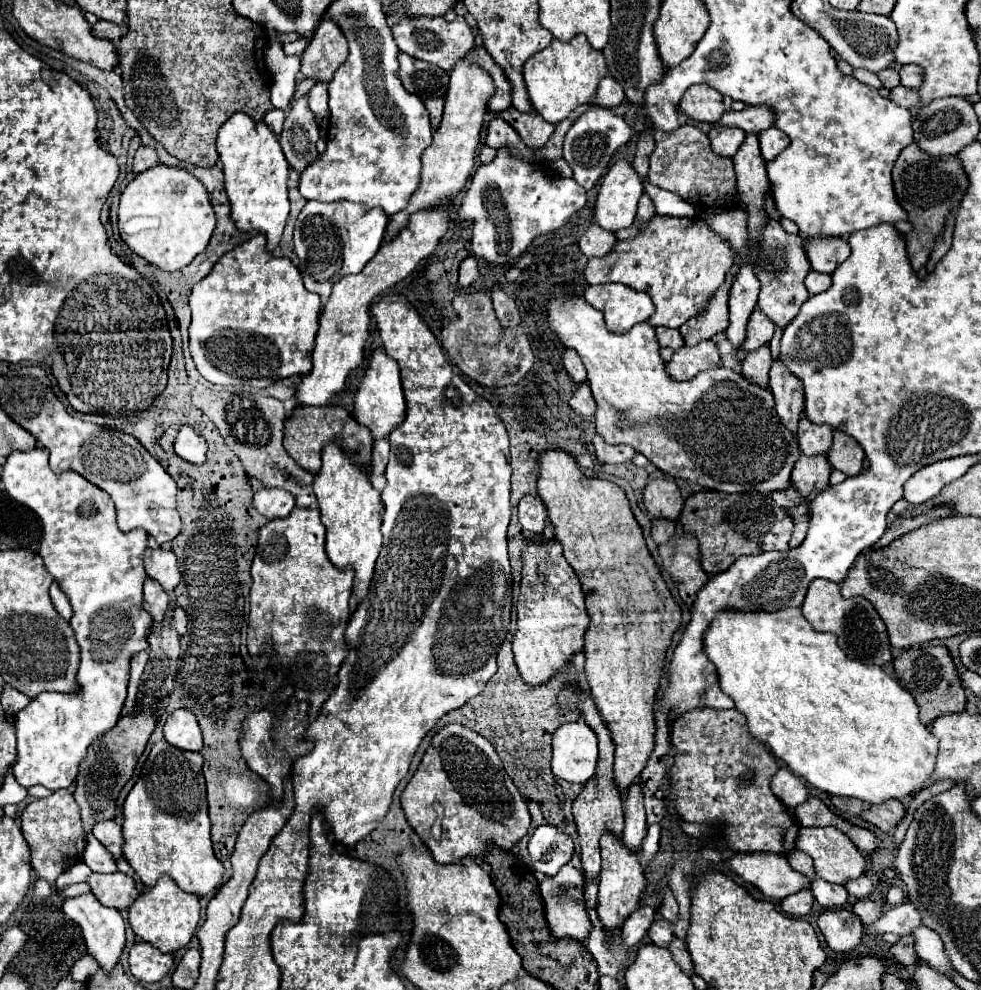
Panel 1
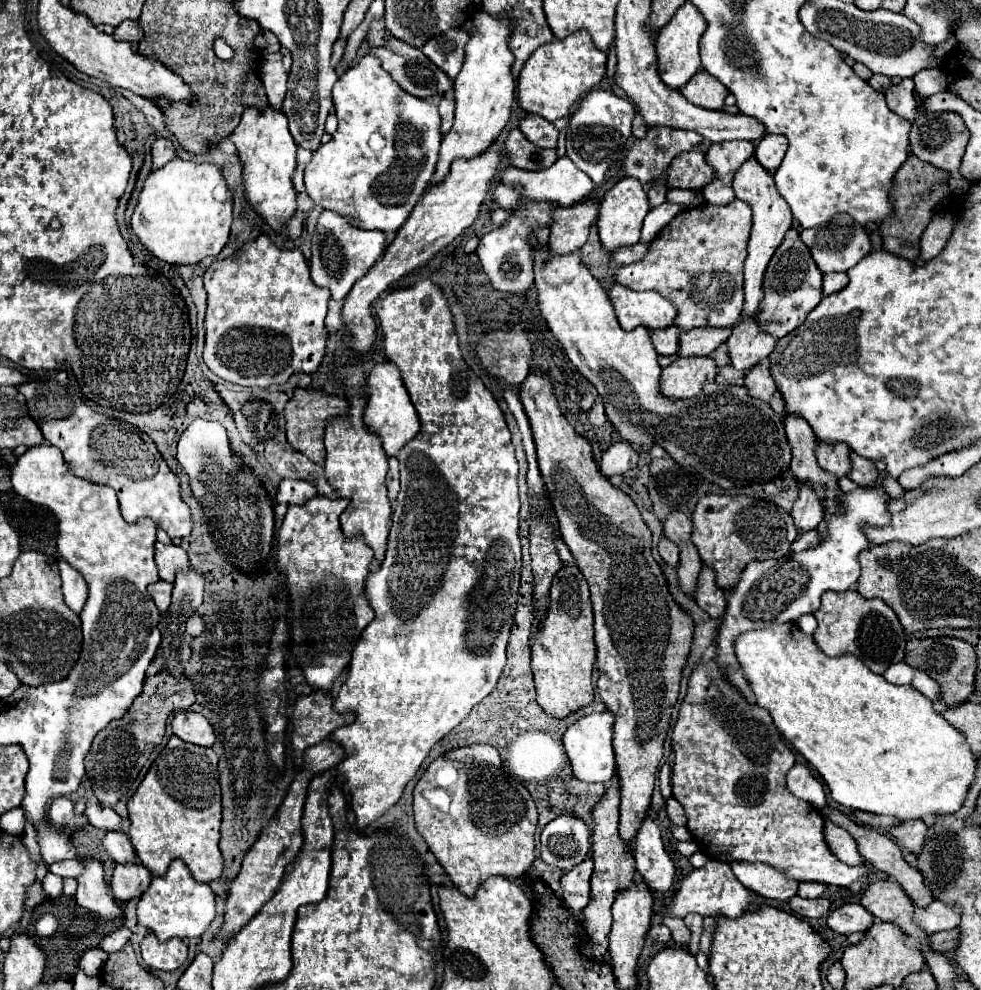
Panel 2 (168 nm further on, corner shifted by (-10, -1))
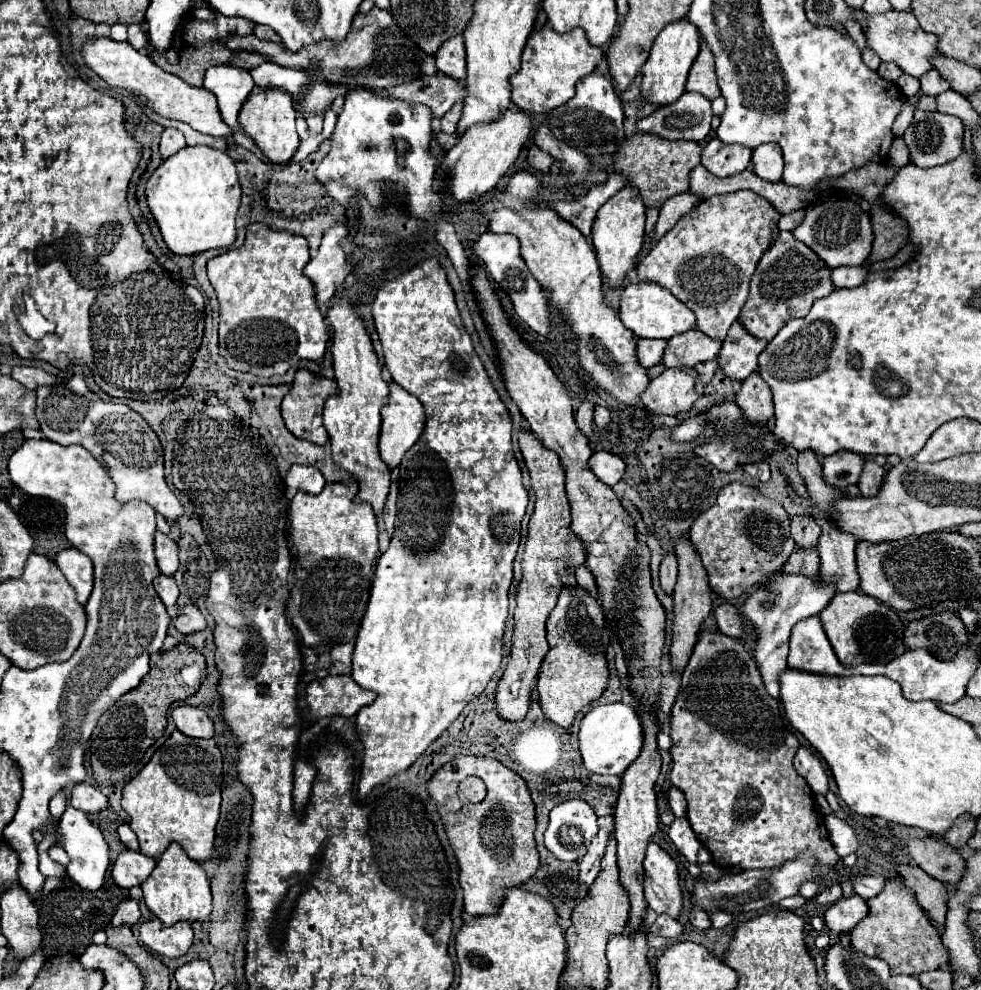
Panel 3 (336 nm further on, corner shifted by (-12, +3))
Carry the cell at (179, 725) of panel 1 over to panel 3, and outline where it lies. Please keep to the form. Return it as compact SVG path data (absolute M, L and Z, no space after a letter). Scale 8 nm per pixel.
M179 706L171 712L177 730L191 736L191 738L213 738L213 722L211 718L201 710L193 706Z

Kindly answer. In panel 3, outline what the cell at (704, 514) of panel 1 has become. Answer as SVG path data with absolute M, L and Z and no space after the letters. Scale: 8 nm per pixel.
M737 482L725 486L721 490L717 502L709 510L705 510L705 514L699 514L699 518L693 522L693 526L689 530L689 540L695 546L695 550L699 552L701 562L709 574L711 590L725 600L741 598L751 588L763 586L771 574L781 572L783 564L797 550L793 538L789 536L789 516L783 510L783 506Z

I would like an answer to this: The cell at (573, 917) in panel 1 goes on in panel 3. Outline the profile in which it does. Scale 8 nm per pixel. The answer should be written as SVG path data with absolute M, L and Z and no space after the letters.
M599 828L597 836L591 840L589 844L589 850L587 854L583 856L583 860L579 862L579 874L581 874L581 880L591 886L593 880L597 878L599 870L601 870L601 858L605 854L605 846L611 838L611 830L609 828Z

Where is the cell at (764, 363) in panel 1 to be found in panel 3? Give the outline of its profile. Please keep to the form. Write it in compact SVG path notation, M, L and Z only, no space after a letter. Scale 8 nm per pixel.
M753 372L741 384L741 390L737 392L735 404L741 408L743 418L749 420L751 424L767 426L769 420L773 418L773 402L771 402L769 386L765 386L763 378L757 372Z

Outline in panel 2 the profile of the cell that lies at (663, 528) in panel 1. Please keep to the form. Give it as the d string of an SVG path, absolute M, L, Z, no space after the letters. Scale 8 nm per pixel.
M663 536L661 542L659 542L659 554L661 554L661 558L667 564L677 566L677 562L679 562L679 548L677 548L677 544L673 540L669 540L669 538Z

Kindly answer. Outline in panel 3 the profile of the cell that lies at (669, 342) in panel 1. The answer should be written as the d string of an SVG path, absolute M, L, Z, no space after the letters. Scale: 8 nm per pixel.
M639 338L637 340L637 360L641 362L643 368L651 368L661 362L661 354L665 350L665 342L649 340L649 338Z

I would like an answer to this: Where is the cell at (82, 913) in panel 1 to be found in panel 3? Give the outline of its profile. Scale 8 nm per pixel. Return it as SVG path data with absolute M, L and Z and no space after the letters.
M67 804L61 820L59 820L59 834L61 834L61 846L69 856L69 866L67 866L67 874L85 890L99 890L103 880L105 880L105 872L109 868L109 850L107 844L103 840L103 834L97 826L91 824L89 816L77 808L73 808L71 804Z

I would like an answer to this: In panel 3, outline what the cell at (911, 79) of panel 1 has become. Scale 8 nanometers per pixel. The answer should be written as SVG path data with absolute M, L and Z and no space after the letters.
M929 70L919 80L921 80L921 94L927 94L927 96L939 96L945 90L951 90L949 82L945 78L941 78L941 74L937 70Z

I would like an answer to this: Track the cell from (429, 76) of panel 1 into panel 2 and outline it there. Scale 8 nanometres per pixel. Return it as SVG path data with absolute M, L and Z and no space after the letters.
M387 36L387 46L385 48L369 48L367 42L363 42L361 48L359 48L359 52L357 52L357 56L363 56L367 52L375 54L381 60L383 68L393 76L393 80L399 82L399 86L403 86L403 90L407 90L409 94L413 94L417 98L429 98L429 100L433 100L433 98L445 96L445 92L453 86L451 78L443 70L439 70L429 58L425 58L425 54L421 50L417 50L417 48L413 48L413 46L397 40L393 36Z

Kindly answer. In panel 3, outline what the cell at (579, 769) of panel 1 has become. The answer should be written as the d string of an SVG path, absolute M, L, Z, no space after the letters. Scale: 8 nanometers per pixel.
M611 702L591 708L581 720L579 730L579 750L585 762L585 768L595 774L613 774L621 776L627 766L639 756L643 746L643 724L637 710L623 702Z

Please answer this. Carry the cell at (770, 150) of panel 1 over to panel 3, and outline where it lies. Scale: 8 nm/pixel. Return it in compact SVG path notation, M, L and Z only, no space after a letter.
M761 144L753 150L753 172L767 180L767 182L779 182L783 176L783 154L773 144Z

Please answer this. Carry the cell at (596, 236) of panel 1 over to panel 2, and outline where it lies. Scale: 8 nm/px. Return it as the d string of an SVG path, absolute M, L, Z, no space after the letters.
M637 242L633 246L621 246L621 248L617 248L611 256L613 256L613 260L617 264L629 264L629 262L637 262L639 258L643 258L643 254L647 252L647 248L649 248L647 244Z

